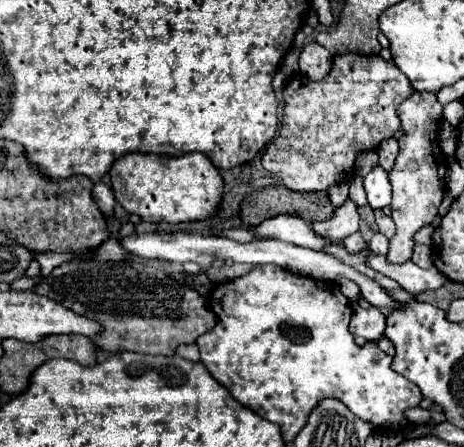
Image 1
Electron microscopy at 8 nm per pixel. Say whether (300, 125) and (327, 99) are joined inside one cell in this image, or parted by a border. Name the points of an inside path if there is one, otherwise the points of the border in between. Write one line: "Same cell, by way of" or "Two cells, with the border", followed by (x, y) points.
Same cell, by way of (309, 112)

